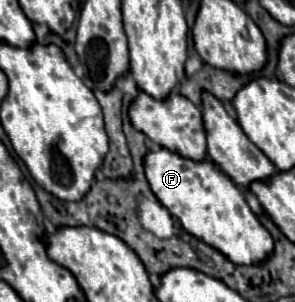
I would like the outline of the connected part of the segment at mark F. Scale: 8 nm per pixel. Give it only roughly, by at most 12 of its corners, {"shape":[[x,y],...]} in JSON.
{"shape":[[149,151],[145,177],[183,229],[233,263],[273,239],[213,161]]}

